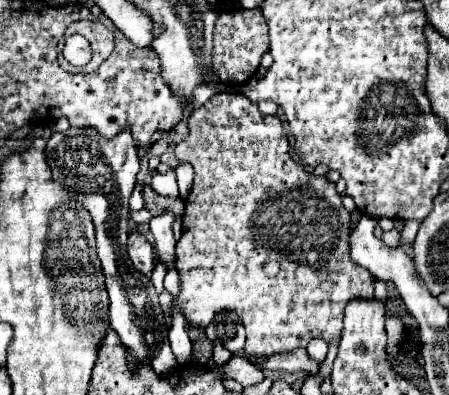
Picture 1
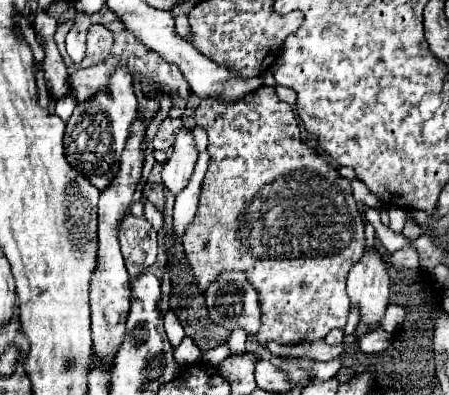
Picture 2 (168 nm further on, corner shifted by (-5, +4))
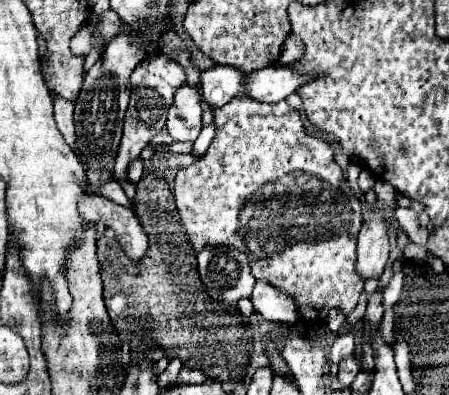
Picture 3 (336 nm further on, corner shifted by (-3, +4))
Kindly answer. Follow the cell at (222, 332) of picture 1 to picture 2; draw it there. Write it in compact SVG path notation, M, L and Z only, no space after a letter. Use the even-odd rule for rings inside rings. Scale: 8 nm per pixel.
M243 272L221 274L205 292L209 318L229 332L243 328L247 334L259 330L259 304L253 286Z

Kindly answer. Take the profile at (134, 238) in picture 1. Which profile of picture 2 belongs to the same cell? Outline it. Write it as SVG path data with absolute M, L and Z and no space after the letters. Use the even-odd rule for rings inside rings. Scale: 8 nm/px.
M127 214L121 222L119 244L131 276L147 270L157 256L157 232L145 218Z

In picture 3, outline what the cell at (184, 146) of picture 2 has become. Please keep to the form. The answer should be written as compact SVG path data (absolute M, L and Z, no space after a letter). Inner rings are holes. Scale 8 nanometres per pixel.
M181 84L169 108L166 126L173 140L195 140L201 132L201 96L197 86Z

